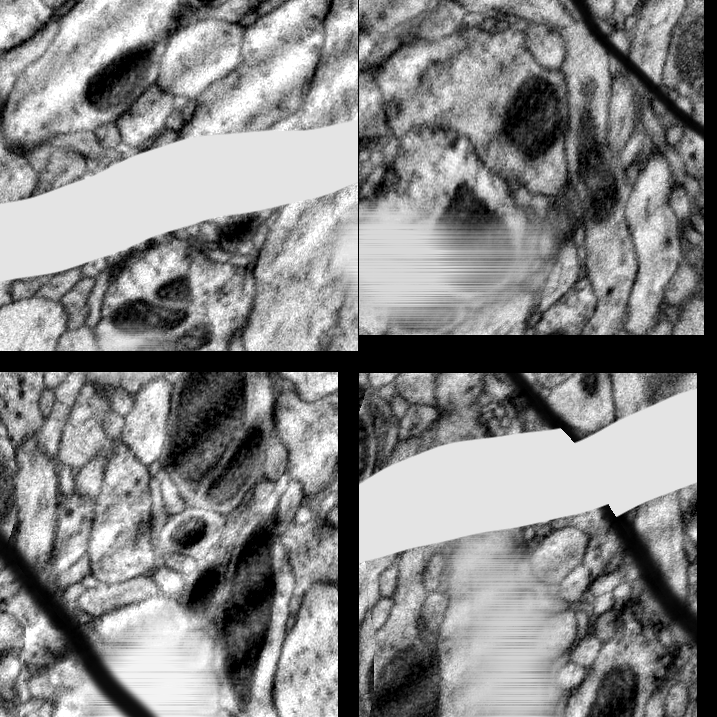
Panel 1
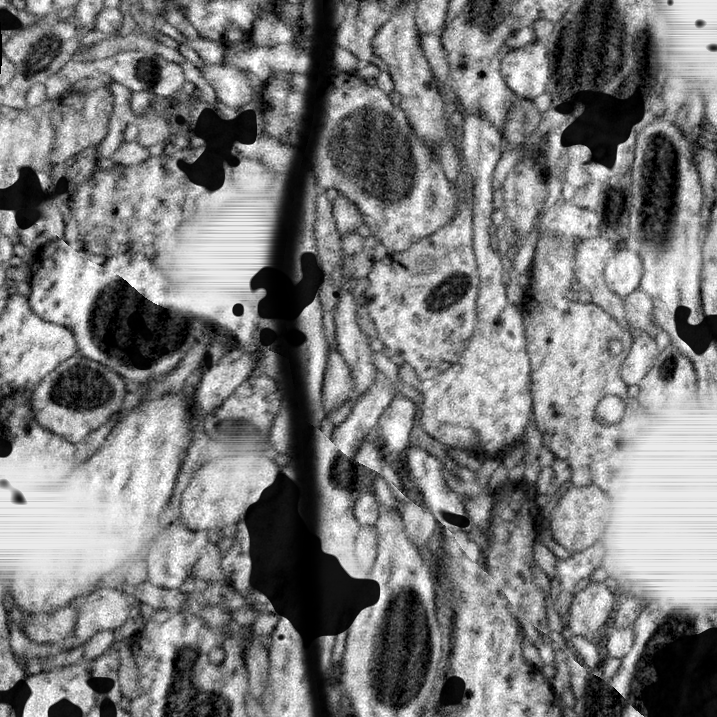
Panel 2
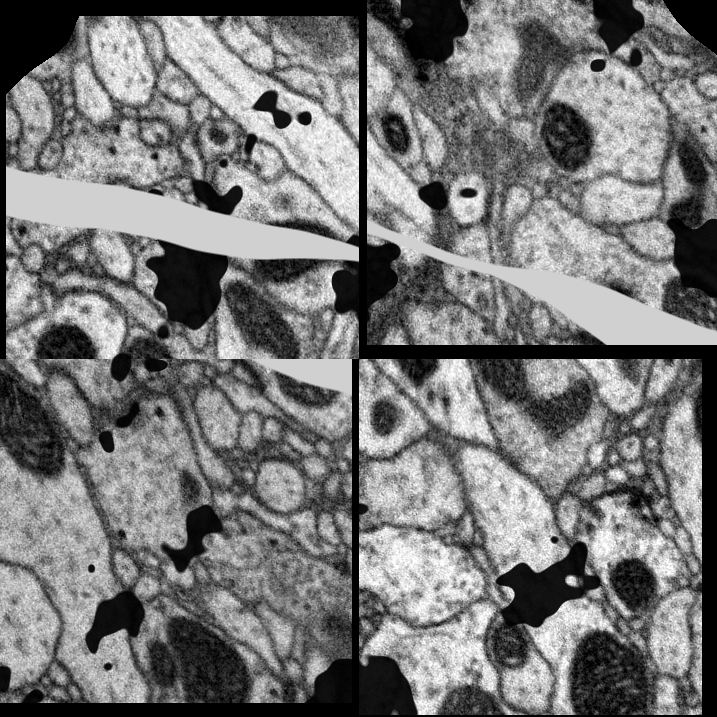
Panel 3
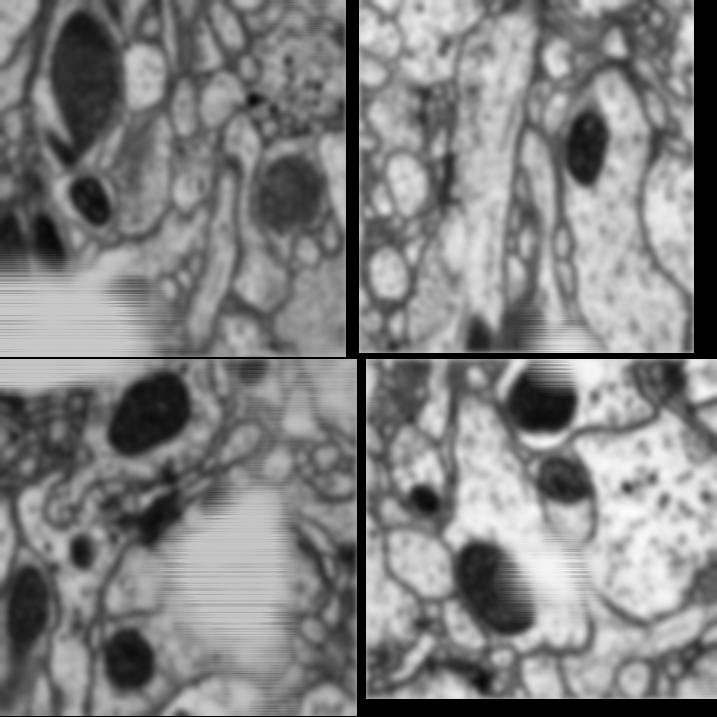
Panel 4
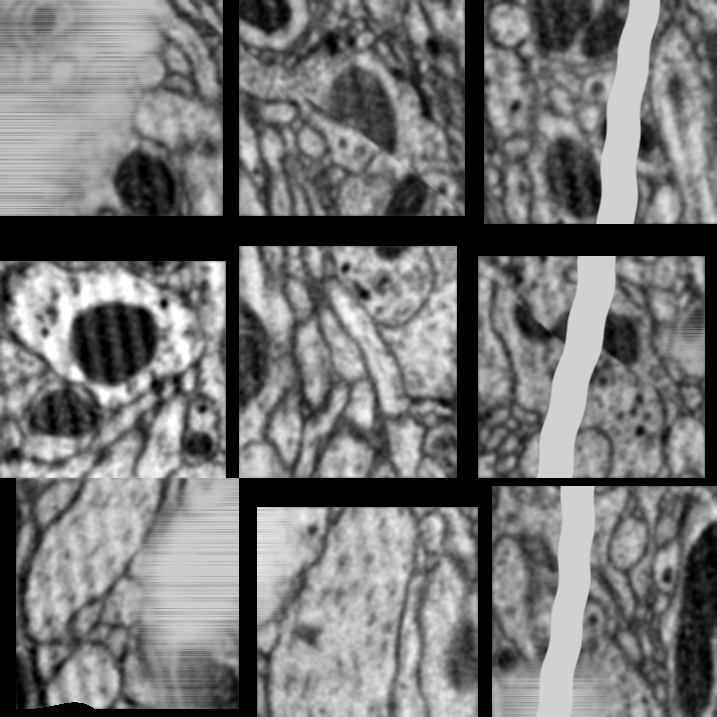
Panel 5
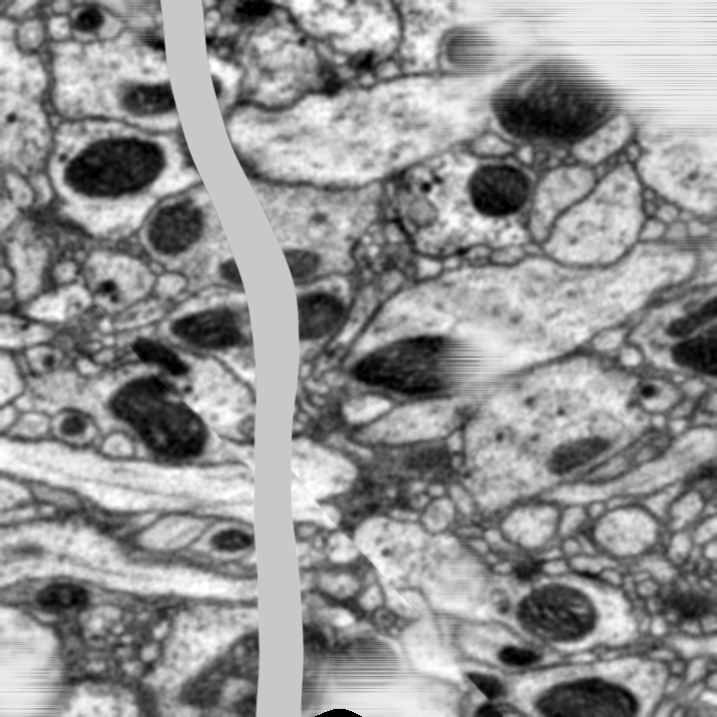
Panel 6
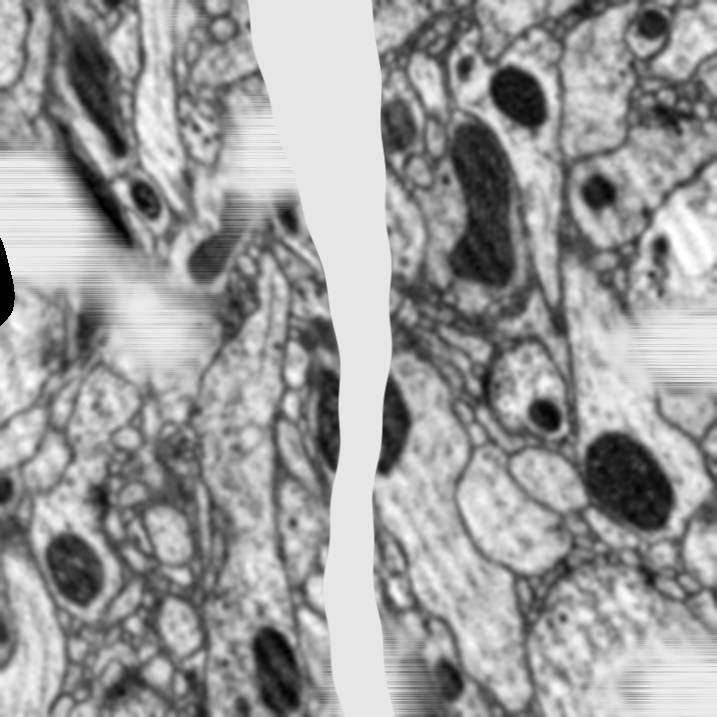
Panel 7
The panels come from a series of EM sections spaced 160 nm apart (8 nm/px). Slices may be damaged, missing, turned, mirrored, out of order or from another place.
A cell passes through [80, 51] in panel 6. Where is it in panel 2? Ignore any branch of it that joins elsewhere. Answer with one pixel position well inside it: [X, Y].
[249, 175]

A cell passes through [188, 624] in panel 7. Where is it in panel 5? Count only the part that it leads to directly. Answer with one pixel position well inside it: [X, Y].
[628, 542]

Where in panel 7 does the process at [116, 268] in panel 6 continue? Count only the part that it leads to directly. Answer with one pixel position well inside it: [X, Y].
[399, 119]

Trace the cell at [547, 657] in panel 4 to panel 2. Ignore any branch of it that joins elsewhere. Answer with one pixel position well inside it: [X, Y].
[106, 609]

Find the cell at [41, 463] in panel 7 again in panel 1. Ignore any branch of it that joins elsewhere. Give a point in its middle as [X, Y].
[583, 401]

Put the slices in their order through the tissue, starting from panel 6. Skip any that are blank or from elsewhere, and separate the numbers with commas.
6, 3, 7, 4, 1, 2, 5

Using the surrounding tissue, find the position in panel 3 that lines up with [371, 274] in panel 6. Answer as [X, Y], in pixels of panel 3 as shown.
[621, 436]

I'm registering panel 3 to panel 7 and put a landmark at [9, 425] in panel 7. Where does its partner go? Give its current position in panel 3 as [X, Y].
[626, 174]

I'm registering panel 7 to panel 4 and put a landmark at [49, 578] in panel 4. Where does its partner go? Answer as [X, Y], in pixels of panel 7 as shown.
[485, 128]

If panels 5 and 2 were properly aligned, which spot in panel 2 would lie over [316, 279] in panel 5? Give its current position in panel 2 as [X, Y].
[352, 322]

